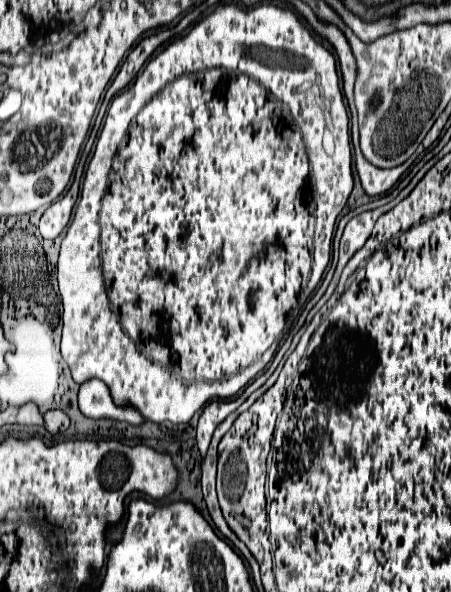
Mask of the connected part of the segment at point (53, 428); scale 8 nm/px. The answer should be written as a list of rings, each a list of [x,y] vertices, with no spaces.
[[[50,410],[44,414],[44,424],[50,434],[58,434],[70,426],[70,418],[60,410]]]

